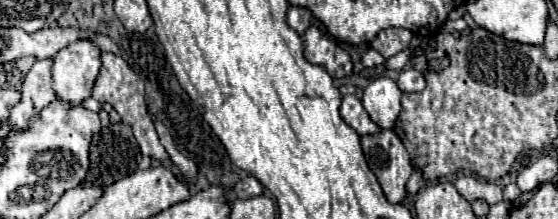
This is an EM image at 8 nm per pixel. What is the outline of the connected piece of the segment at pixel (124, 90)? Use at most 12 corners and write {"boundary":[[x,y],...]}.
{"boundary":[[102,53],[92,97],[134,129],[142,155],[162,161],[144,83],[122,57]]}

